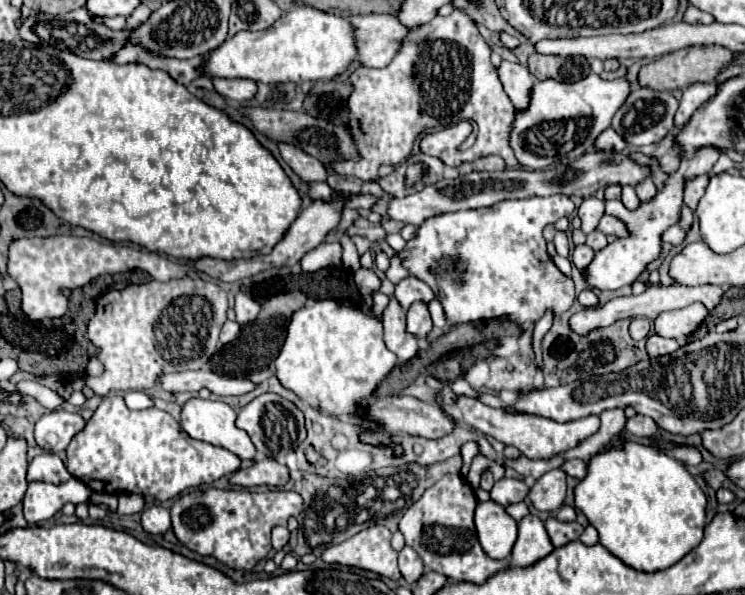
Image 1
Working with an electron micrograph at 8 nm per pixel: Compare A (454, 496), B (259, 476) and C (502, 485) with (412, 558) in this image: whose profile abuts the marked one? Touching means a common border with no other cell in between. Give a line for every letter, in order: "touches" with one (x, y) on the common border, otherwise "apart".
A: touches (418, 554)
B: apart
C: apart

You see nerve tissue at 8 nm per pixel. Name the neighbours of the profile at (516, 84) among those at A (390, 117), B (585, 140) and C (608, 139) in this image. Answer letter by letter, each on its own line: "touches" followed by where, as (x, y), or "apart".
A: touches (504, 89)
B: touches (529, 97)
C: apart

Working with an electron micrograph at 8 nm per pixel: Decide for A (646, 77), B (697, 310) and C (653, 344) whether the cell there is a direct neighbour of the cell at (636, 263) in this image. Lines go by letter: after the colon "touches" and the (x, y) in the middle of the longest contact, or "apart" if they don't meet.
A: apart
B: apart
C: apart

